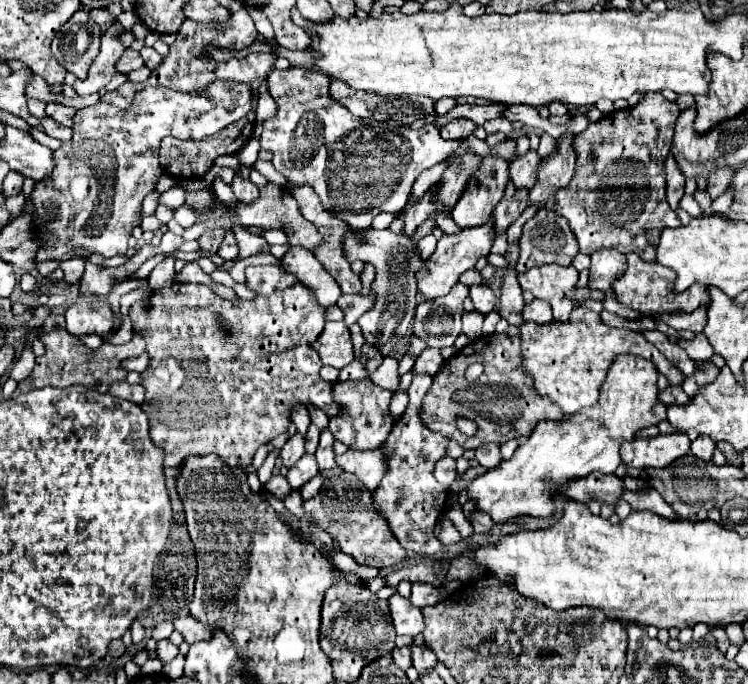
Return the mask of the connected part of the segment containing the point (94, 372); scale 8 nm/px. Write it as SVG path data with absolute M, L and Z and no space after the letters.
M41 332L39 340L45 344L45 356L37 358L33 374L23 382L19 382L15 394L25 394L43 386L67 388L69 384L81 384L85 388L95 388L97 392L105 394L111 382L125 380L127 376L127 372L121 368L121 360L145 352L145 340L139 334L135 334L133 340L125 346L111 346L107 340L104 340L99 350L89 350L79 338L69 336L69 332L45 332L45 334Z

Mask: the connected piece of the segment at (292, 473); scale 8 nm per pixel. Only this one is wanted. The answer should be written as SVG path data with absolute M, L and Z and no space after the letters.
M305 454L289 472L287 472L287 480L289 480L289 486L293 490L299 490L305 482L309 482L313 476L317 474L317 462L313 456Z

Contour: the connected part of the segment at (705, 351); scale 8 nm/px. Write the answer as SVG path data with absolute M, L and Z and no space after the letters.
M697 334L693 340L679 340L679 346L689 354L691 360L709 360L713 356L713 348L709 340L705 340L705 334Z

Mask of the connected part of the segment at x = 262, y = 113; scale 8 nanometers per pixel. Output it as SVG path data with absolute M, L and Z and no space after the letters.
M265 78L261 82L261 86L259 86L259 100L257 100L257 112L255 112L257 114L257 122L265 122L267 118L273 118L275 110L277 110L277 104L275 104L275 100L269 94L267 78Z

